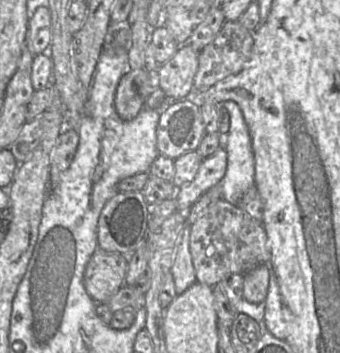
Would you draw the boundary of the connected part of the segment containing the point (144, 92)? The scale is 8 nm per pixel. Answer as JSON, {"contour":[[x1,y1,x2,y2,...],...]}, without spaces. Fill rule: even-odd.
{"contour":[[145,69,131,70,124,75,114,98,119,117,124,121,134,119,146,107,146,101,156,87,155,75]]}

